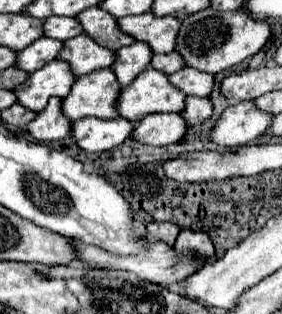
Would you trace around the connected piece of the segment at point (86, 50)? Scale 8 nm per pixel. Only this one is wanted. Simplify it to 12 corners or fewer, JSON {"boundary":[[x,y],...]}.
{"boundary":[[87,34],[63,42],[57,60],[73,76],[109,68],[115,54]]}

